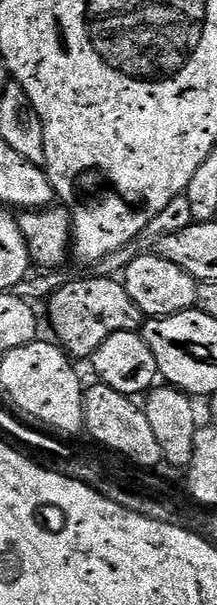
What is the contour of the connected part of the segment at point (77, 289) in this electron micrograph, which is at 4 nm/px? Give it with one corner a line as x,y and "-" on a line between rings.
80,277
77,281
68,281
58,286
48,301
51,336
72,359
91,359
110,335
118,335
118,331
137,332
145,320
138,303
130,299
130,291
126,291
123,280
116,278
115,281
112,277

